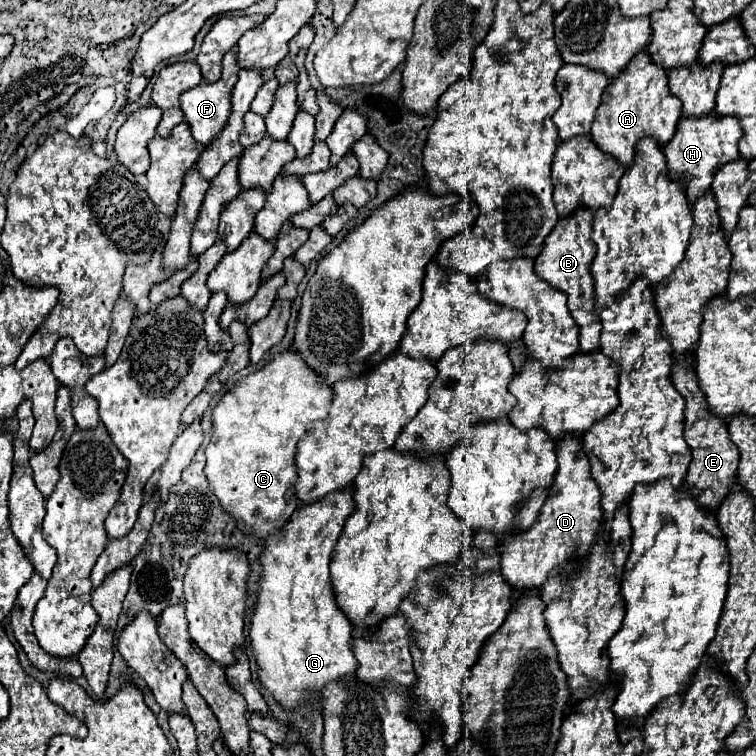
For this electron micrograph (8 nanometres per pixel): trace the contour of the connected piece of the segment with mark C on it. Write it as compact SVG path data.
M289 348L285 352L277 352L261 370L237 380L235 386L219 400L219 404L213 410L215 430L209 446L205 448L207 480L211 482L211 488L219 498L223 510L237 520L237 526L241 530L257 534L261 542L267 538L267 534L279 532L297 508L297 442L311 428L313 422L323 420L327 416L331 398L333 392L329 384L323 380L323 376L309 368L305 360L299 356L299 352Z

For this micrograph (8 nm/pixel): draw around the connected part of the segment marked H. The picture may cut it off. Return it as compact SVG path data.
M711 112L711 116L695 116L691 120L687 120L687 116L679 118L679 128L675 130L675 136L667 142L665 156L671 176L677 182L685 184L689 202L697 200L699 196L703 196L703 192L707 192L717 170L723 164L739 158L739 136L743 136L743 128L739 120L735 120L735 116L715 116Z

